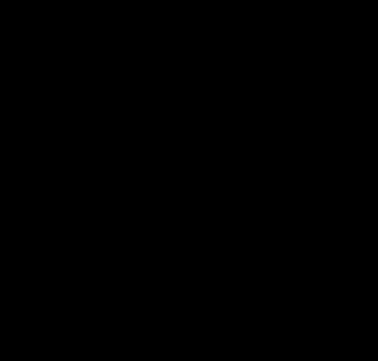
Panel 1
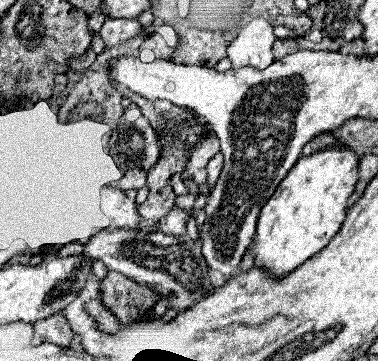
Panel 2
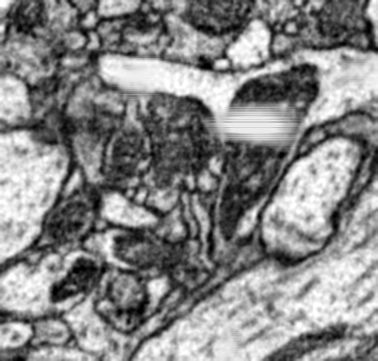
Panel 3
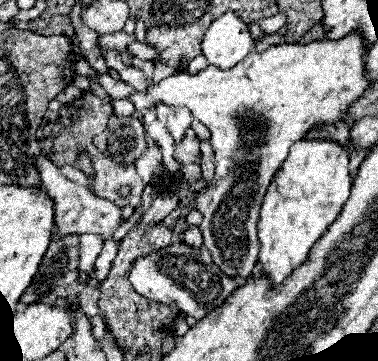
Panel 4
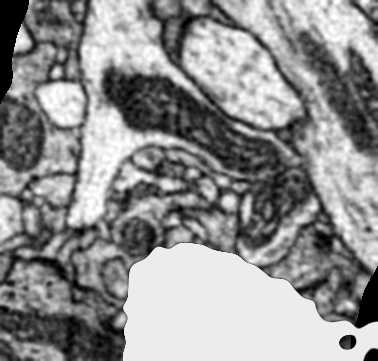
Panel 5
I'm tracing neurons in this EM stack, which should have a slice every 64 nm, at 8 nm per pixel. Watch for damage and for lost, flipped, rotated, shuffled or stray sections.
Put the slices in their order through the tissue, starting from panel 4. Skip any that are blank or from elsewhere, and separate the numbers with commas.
4, 5, 2, 3

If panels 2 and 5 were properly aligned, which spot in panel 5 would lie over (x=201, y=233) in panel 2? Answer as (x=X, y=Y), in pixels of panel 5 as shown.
(x=242, y=174)

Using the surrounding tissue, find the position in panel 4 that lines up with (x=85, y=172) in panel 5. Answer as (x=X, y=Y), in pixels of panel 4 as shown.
(x=168, y=78)

